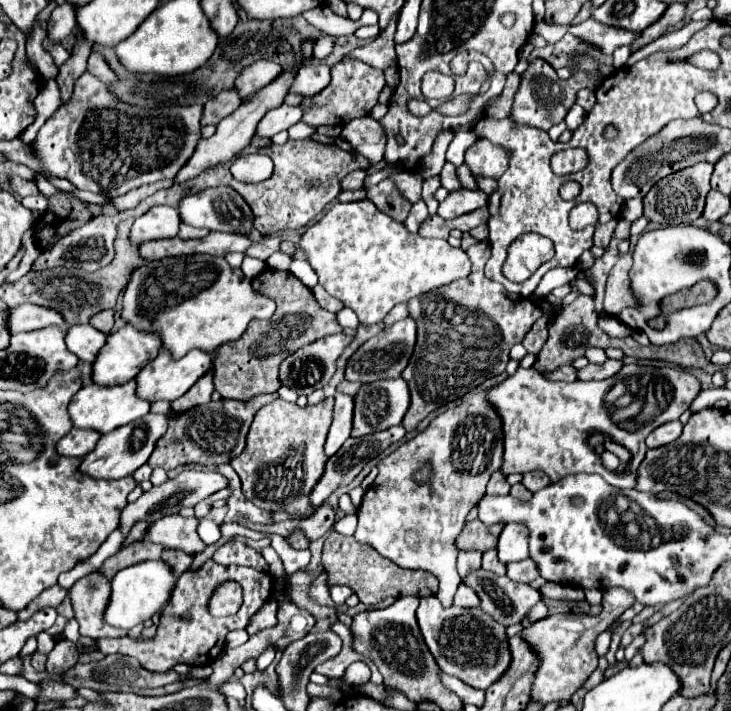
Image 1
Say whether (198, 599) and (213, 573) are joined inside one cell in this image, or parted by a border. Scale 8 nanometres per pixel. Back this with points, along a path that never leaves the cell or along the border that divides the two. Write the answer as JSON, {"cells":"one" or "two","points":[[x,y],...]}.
{"cells":"one","points":[[208,587]]}

